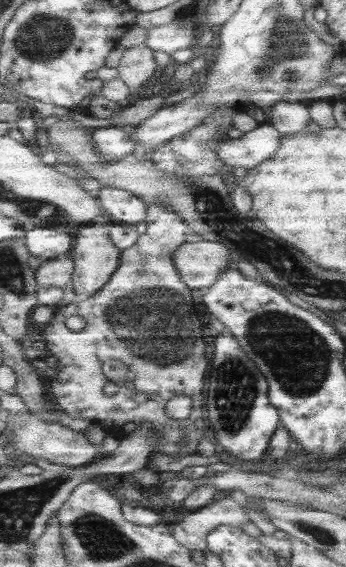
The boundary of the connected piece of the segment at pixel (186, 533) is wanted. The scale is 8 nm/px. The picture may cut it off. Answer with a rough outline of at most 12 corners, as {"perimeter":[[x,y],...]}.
{"perimeter":[[226,496],[174,524],[189,551],[208,549],[206,537],[222,525],[251,523],[241,501]]}

